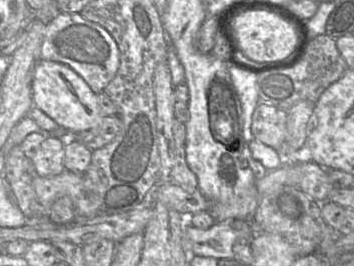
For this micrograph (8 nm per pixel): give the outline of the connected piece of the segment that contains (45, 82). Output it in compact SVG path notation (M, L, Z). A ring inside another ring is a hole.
M40 60L32 79L33 104L53 119L61 128L76 134L90 129L102 115L97 95L86 81L69 66L48 60Z

